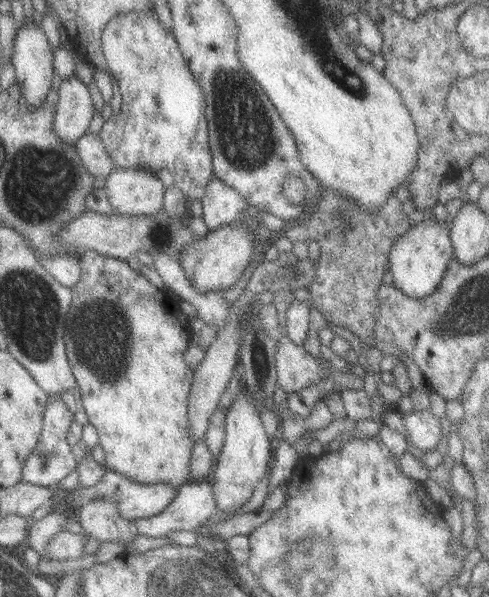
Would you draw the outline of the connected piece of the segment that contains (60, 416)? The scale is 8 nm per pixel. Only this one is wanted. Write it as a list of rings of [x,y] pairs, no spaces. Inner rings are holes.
[[[49,394],[42,415],[38,443],[36,443],[36,447],[23,462],[20,482],[44,488],[55,487],[60,480],[75,469],[75,464],[78,460],[69,450],[65,440],[67,429],[72,420],[72,414],[66,409],[66,405],[60,399],[59,394]]]

